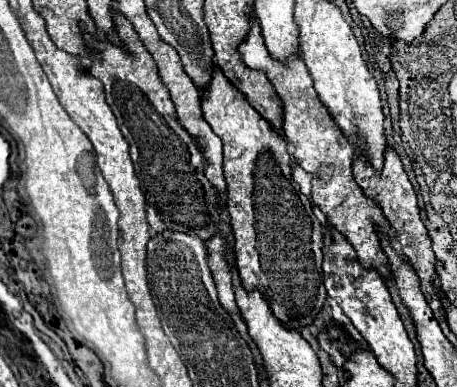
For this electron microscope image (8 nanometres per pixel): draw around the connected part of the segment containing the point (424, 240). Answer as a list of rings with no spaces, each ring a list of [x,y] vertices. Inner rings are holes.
[[[388,147],[386,151],[386,163],[382,171],[374,171],[370,167],[370,163],[366,163],[366,157],[358,157],[354,161],[354,177],[356,183],[362,187],[364,195],[374,199],[376,205],[382,209],[384,217],[388,219],[388,223],[394,229],[394,237],[400,243],[402,255],[408,257],[412,269],[416,271],[418,279],[420,279],[420,289],[426,295],[426,299],[438,299],[440,297],[440,285],[438,285],[438,275],[436,275],[436,257],[432,251],[432,241],[428,237],[428,231],[420,219],[420,209],[416,203],[416,193],[412,183],[408,181],[408,175],[402,173],[402,163],[398,159],[398,155]]]

